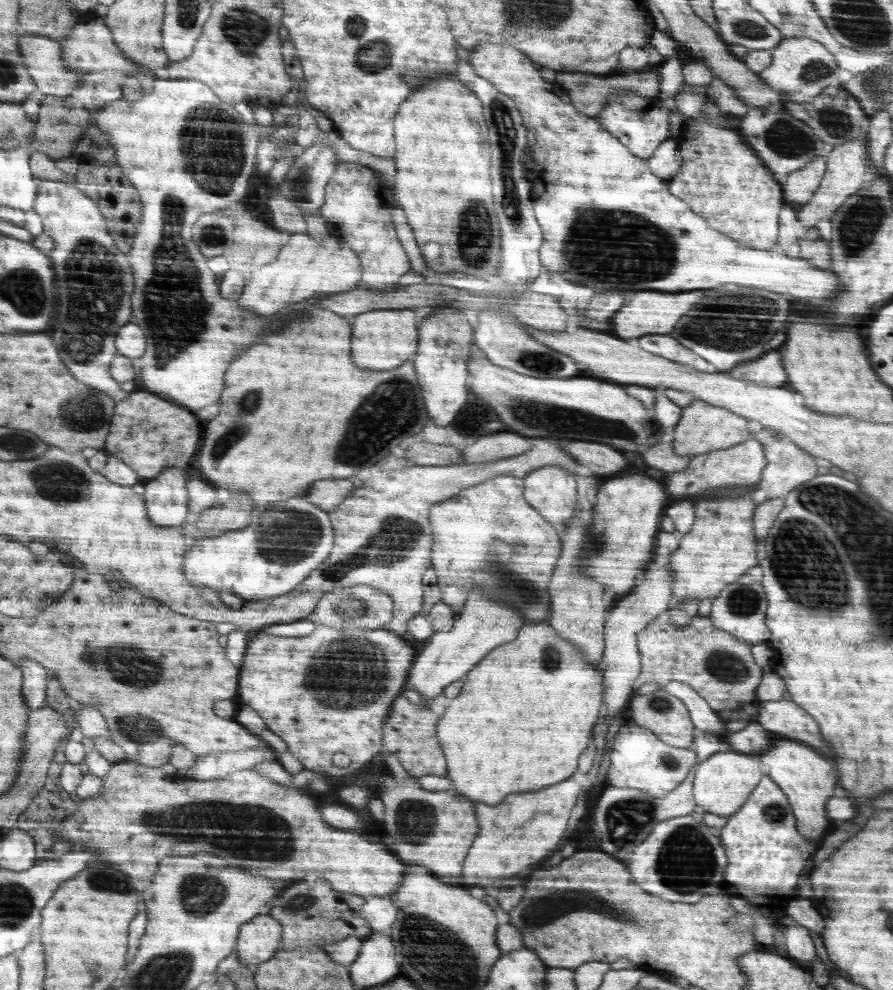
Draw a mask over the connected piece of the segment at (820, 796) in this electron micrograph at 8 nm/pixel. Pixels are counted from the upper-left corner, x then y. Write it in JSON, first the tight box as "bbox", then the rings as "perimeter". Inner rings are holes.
{"bbox":[760,735,838,844],"perimeter":[[[772,735],[772,748],[760,752],[760,760],[768,766],[766,775],[784,791],[784,795],[793,808],[796,828],[806,841],[818,844],[822,836],[826,836],[830,820],[828,820],[828,802],[834,797],[834,788],[838,784],[837,764],[828,754],[817,752],[809,745],[788,738]]]}

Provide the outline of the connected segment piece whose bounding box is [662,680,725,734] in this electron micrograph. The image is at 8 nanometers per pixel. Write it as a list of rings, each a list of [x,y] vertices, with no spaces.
[[[676,680],[673,683],[663,685],[662,688],[684,701],[686,708],[690,710],[693,724],[697,725],[699,731],[716,732],[716,734],[724,732],[724,721],[691,686]]]

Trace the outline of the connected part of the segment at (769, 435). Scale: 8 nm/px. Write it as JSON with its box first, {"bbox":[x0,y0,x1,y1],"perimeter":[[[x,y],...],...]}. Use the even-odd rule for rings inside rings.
{"bbox":[754,428,819,500],"perimeter":[[[764,428],[758,434],[754,432],[754,438],[761,441],[765,445],[765,453],[768,455],[769,465],[765,468],[764,474],[761,475],[761,482],[757,484],[756,488],[763,493],[765,500],[770,498],[782,498],[786,496],[792,488],[804,484],[807,480],[814,478],[819,469],[819,461],[806,453],[804,448],[800,448],[798,444],[790,440],[784,434],[772,430],[772,428]]]}

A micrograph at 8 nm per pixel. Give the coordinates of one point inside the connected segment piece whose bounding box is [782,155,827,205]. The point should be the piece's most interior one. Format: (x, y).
(801, 185)

